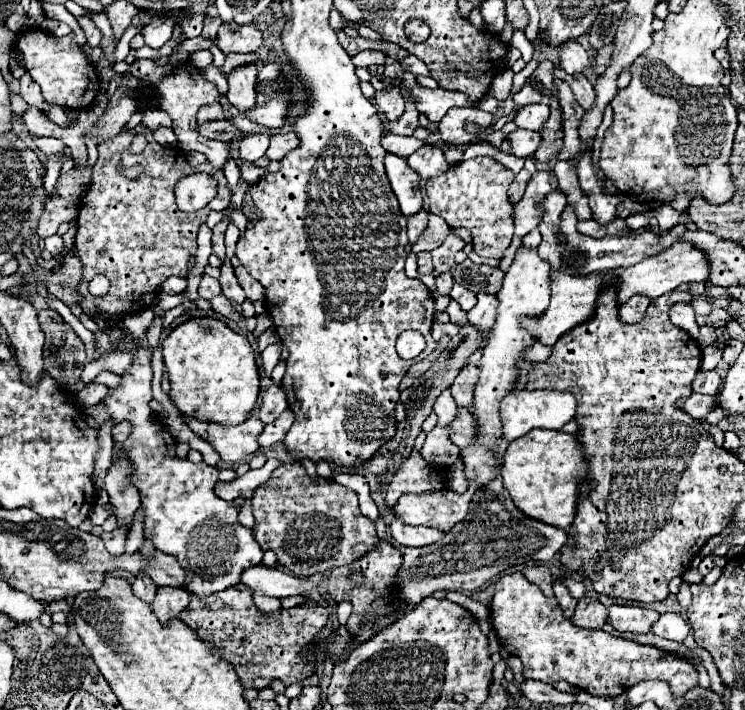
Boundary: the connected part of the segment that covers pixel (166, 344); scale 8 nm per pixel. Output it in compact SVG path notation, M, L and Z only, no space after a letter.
M193 318L173 328L163 340L163 362L171 380L169 398L183 416L223 426L249 418L259 396L255 352L245 336L235 334L221 320Z

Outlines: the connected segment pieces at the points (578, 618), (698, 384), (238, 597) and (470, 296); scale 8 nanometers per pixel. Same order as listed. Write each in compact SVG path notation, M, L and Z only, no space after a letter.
M581 598L577 602L577 608L575 608L571 622L579 628L601 630L603 624L607 622L607 608L593 598Z
M711 370L711 372L697 372L697 376L695 376L693 384L691 384L693 392L709 394L709 396L715 396L719 388L721 388L721 376L715 370Z
M237 584L209 598L191 596L189 610L183 610L179 618L189 628L193 628L201 640L217 646L221 658L233 664L241 684L247 690L249 688L263 690L273 680L281 680L285 686L291 686L315 674L313 660L299 654L325 628L329 614L327 608L309 600L289 610L281 608L275 616L271 616L255 606L251 590L245 584Z
M455 284L449 296L451 296L459 306L461 306L461 310L463 310L463 312L471 310L471 308L477 304L475 294L473 294L471 290L465 290L465 286L461 286L461 284Z

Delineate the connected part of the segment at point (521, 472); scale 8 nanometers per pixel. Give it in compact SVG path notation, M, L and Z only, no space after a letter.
M531 430L529 434L509 442L507 452L503 456L501 466L501 478L505 490L511 494L513 504L527 516L537 518L543 524L557 526L567 530L575 518L575 506L577 506L577 486L581 486L581 478L585 478L585 460L581 458L581 444L573 434L565 432L553 432L553 430Z

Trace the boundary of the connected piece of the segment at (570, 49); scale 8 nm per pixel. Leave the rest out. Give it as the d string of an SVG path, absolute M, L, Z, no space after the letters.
M569 40L559 46L559 62L567 74L577 74L577 72L583 72L591 66L587 52L575 40Z

